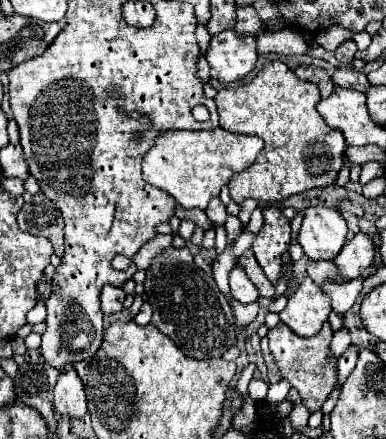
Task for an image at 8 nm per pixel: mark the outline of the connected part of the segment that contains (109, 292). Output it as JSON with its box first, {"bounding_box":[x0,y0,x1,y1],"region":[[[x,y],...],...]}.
{"bounding_box":[101,286,125,314],"region":[[[105,286],[101,292],[101,310],[103,314],[115,314],[123,308],[125,292],[115,286]]]}

